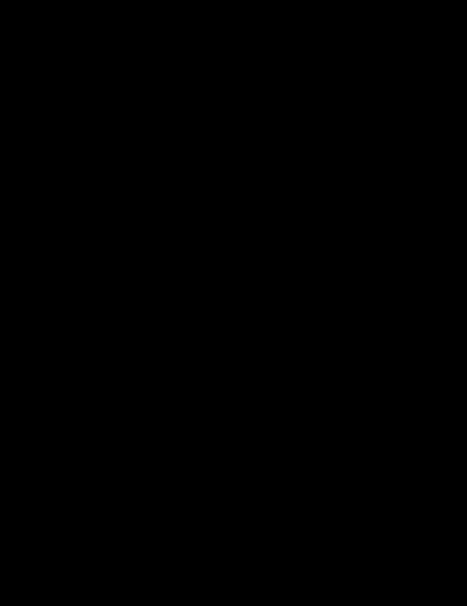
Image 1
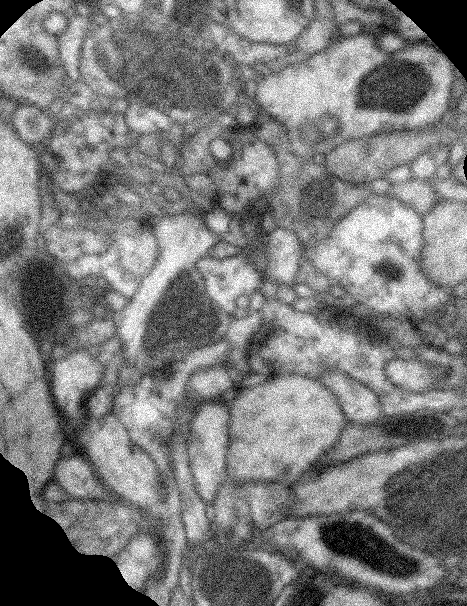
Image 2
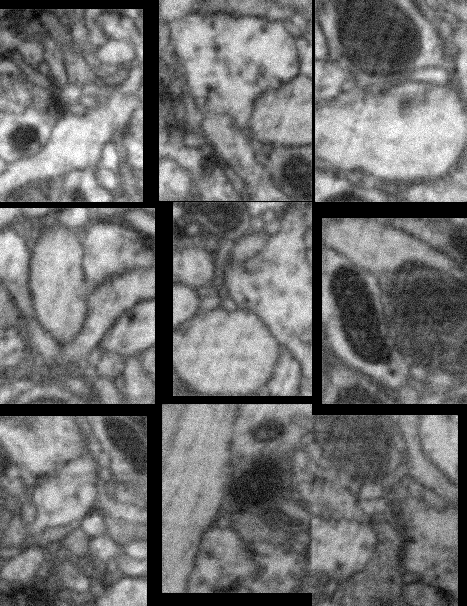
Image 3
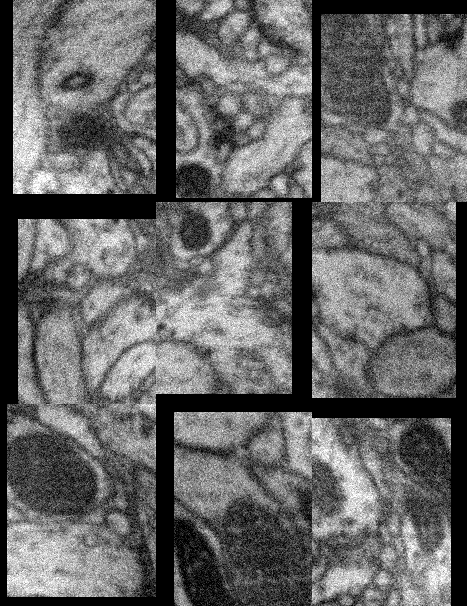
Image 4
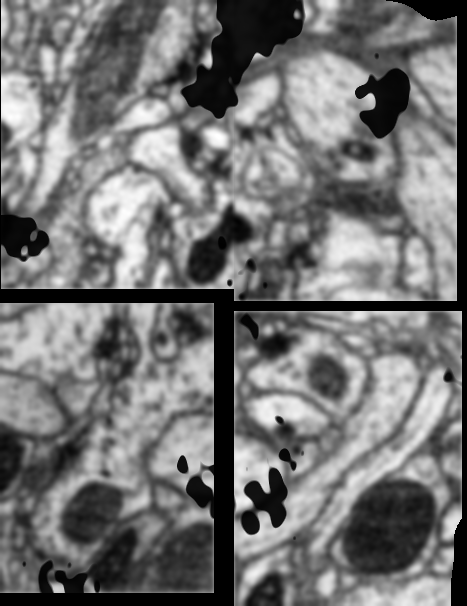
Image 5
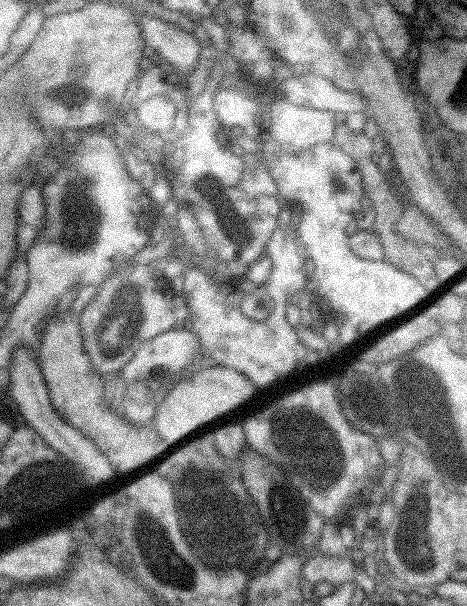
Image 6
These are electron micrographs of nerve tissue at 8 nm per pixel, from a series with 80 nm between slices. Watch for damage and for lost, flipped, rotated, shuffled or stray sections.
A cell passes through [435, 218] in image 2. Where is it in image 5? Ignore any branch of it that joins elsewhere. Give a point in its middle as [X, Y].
[24, 406]

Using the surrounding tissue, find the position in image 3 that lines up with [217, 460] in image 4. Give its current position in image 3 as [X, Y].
[388, 227]

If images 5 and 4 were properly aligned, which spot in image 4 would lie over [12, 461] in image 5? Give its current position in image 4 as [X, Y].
[406, 445]

